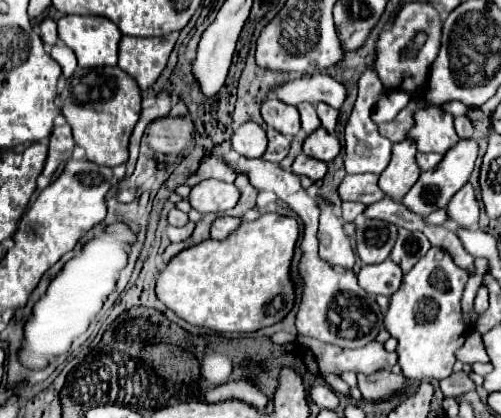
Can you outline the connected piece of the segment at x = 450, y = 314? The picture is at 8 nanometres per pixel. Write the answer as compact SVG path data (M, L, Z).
M430 247L404 275L400 289L392 295L384 325L398 339L398 365L408 379L444 379L452 373L456 351L464 345L468 331L460 305L468 277L468 271L458 267L444 249Z

